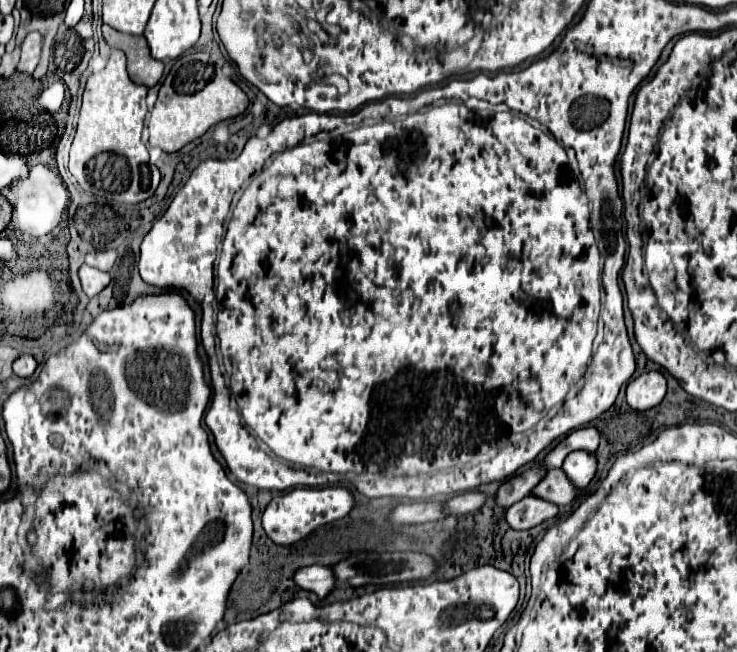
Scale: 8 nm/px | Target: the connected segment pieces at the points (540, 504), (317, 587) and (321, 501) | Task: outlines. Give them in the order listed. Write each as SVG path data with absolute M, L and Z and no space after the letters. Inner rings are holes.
M528 495L526 499L506 509L506 521L512 529L532 529L542 521L554 517L556 513L558 513L556 505L546 503L534 495Z
M308 565L294 573L294 583L306 591L314 591L318 599L324 599L334 587L334 575L330 567Z
M334 485L324 488L295 487L290 493L274 497L268 503L268 507L262 515L262 527L264 527L266 535L276 545L288 547L288 545L298 543L300 539L308 537L314 529L342 519L344 515L348 515L352 505L354 505L354 497L348 493L348 489L341 486Z

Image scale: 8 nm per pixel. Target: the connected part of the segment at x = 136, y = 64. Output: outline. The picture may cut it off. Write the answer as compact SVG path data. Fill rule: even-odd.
M102 25L104 39L110 47L122 49L128 57L128 75L134 79L134 83L144 85L144 87L154 87L162 73L164 73L164 63L156 61L150 55L150 47L146 43L146 37L136 37L136 35L126 35L116 29L110 29L108 25Z

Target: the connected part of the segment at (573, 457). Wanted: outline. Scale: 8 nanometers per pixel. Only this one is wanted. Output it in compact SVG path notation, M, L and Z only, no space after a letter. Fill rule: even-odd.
M574 451L564 459L562 471L574 483L574 487L584 489L596 473L596 459L586 451Z

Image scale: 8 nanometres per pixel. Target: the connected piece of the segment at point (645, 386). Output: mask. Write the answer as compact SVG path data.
M648 371L632 379L626 387L626 401L636 411L656 407L666 395L666 377L660 371Z

